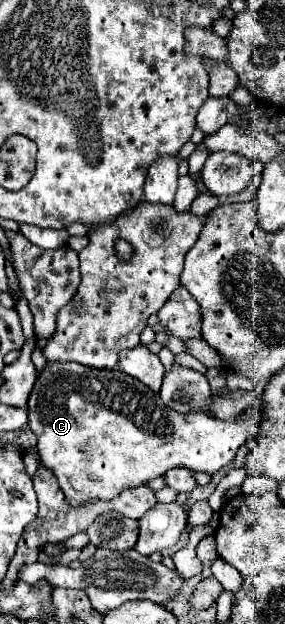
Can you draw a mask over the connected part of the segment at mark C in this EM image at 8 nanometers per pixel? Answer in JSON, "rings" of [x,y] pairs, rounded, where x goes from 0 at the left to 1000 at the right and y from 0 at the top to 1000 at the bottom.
{"rings":[[[172,580],[137,599],[95,644],[102,686],[130,699],[130,724],[144,740],[179,750],[207,779],[256,811],[312,801],[389,801],[432,782],[523,772],[593,750],[642,747],[684,756],[754,760],[796,747],[846,712],[916,692],[923,667],[860,667],[853,660],[811,673],[768,673],[726,660],[628,663],[579,651],[551,628],[425,593],[347,593],[270,580]]]}

